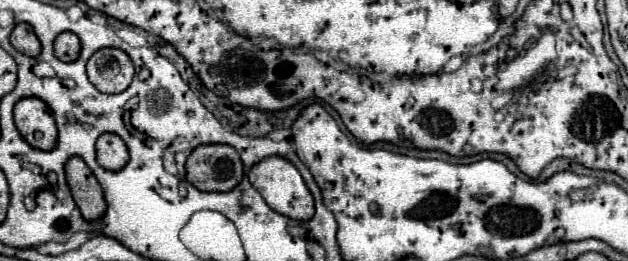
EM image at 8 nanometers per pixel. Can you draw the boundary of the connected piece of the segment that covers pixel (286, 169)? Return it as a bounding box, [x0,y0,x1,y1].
[248,157,314,221]

